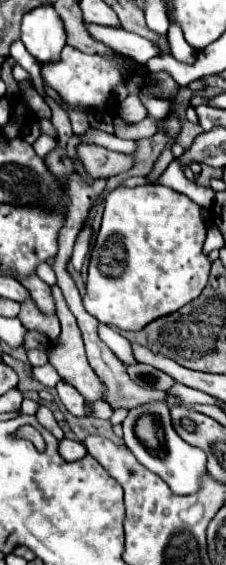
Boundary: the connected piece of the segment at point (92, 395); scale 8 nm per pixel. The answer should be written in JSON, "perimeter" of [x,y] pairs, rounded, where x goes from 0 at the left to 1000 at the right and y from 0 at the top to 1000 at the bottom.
{"perimeter":[[[226,506],[235,513],[235,527],[252,538],[252,563],[270,570],[270,591],[261,591],[261,605],[243,605],[243,612],[208,616],[208,630],[217,630],[217,644],[252,655],[252,662],[314,683],[341,687],[341,694],[376,704],[385,715],[385,729],[403,729],[403,715],[429,708],[456,708],[456,676],[438,676],[438,665],[420,662],[420,655],[403,655],[403,644],[385,641],[385,627],[376,627],[376,612],[367,612],[367,598],[358,598],[358,584],[332,570],[332,559],[314,556],[279,517],[261,513],[261,506]]]}

